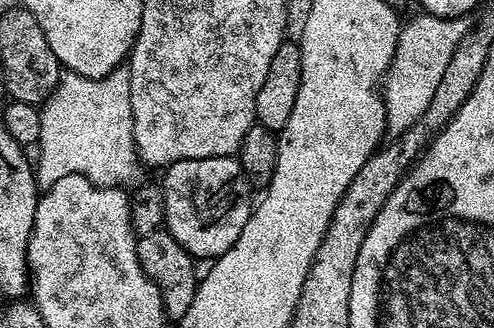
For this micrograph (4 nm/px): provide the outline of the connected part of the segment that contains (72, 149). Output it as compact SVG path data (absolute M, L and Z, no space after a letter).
M121 67L115 69L113 73L107 73L105 77L83 77L77 73L65 72L61 76L58 87L49 95L47 101L44 102L40 109L39 149L40 154L34 157L34 172L36 174L36 180L41 186L47 187L58 183L58 179L66 179L66 175L70 175L71 173L82 175L97 187L125 187L124 185L130 184L139 175L140 169L142 170L142 162L140 154L136 151L136 140L134 139L134 115L130 107L130 75L128 74L127 68Z

